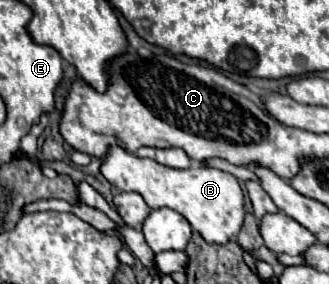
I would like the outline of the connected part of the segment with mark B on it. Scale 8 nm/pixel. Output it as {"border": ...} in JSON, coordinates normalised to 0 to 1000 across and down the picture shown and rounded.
{"border":[[[334,514],[322,549],[310,556],[304,606],[316,627],[365,669],[419,676],[456,732],[523,732],[547,746],[578,796],[614,824],[626,852],[687,859],[705,845],[742,782],[742,683],[723,634],[705,613],[650,592],[584,585],[565,599],[535,599],[480,577],[456,556],[426,556],[395,542],[365,514]]]}

